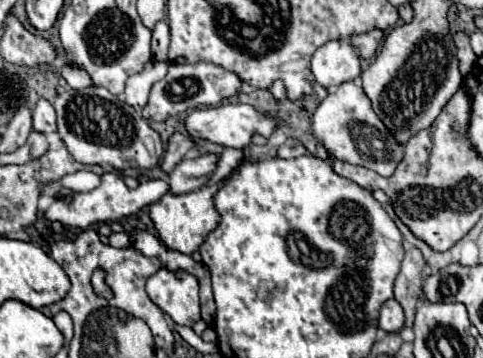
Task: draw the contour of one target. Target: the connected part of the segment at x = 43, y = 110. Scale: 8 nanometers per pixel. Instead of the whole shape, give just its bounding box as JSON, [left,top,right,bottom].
[33,99,57,133]

